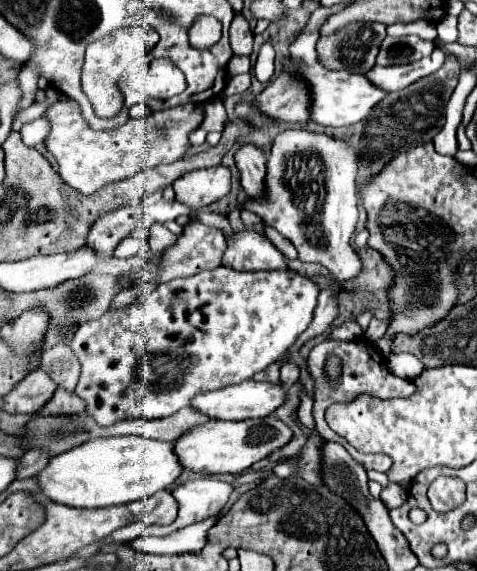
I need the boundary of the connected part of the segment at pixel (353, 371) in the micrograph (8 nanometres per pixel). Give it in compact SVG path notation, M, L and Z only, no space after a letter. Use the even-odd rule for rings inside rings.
M326 340L326 342L320 342L318 346L314 346L314 350L310 352L310 358L308 358L308 370L312 374L312 378L316 380L316 402L314 402L314 420L316 420L316 428L320 432L320 436L324 440L332 440L332 442L338 442L342 444L348 454L360 462L366 470L378 470L378 472L388 472L392 462L390 458L386 458L384 454L358 454L342 436L338 436L324 420L324 412L328 410L328 406L336 404L336 402L352 402L354 396L360 396L360 394L368 394L368 396L378 396L378 398L398 398L398 396L410 396L414 394L418 388L412 380L404 380L404 378L398 378L394 376L392 372L388 372L386 368L386 360L378 354L378 350L374 350L372 344L366 344L362 340L350 340L350 342L344 342L344 340ZM328 354L335 354L342 360L342 368L346 370L346 375L338 382L338 386L330 385L330 382L324 378L324 363Z

